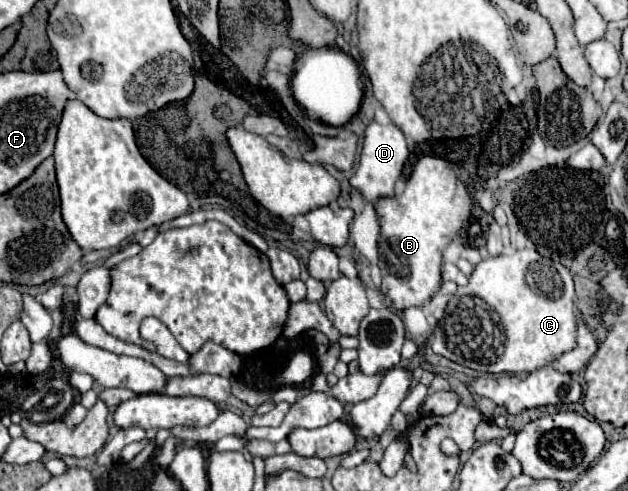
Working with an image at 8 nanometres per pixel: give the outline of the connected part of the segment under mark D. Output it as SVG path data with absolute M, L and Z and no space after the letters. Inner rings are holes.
M373 121L365 131L365 143L363 143L359 167L357 167L355 175L349 179L349 183L371 205L375 205L383 197L393 197L395 183L401 177L401 171L403 171L407 157L409 157L409 149L405 145L405 135L399 131L399 127L395 127L393 123L379 125Z

